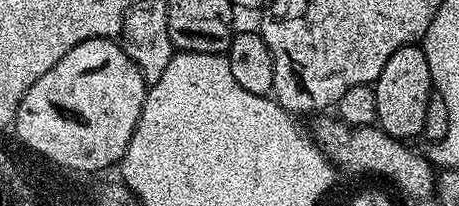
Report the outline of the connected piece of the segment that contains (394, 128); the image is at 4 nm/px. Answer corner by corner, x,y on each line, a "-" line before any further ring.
409,44
392,58
388,58
388,66
380,70
380,78
372,85
376,94
377,127
394,136
398,140
409,141
410,136
422,136
424,126
424,110
428,110
428,98
432,94
428,58
418,44

